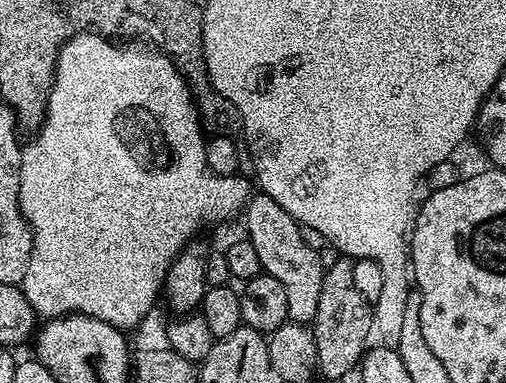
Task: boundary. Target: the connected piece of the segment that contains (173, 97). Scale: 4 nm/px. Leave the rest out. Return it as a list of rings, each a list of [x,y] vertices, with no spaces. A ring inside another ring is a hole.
[[[81,33],[73,36],[72,39],[67,39],[62,44],[60,54],[56,58],[56,74],[52,82],[52,88],[48,93],[43,123],[40,124],[38,132],[35,134],[37,136],[36,139],[32,140],[29,145],[27,143],[20,153],[20,208],[24,214],[25,221],[30,225],[30,229],[32,230],[30,265],[26,265],[26,277],[22,284],[22,290],[26,301],[30,301],[30,305],[36,310],[37,316],[43,317],[45,320],[58,319],[61,315],[89,315],[90,317],[98,317],[98,321],[106,321],[110,325],[121,329],[138,326],[151,313],[152,306],[156,303],[156,298],[161,298],[164,279],[168,276],[170,265],[180,255],[180,252],[185,250],[189,243],[193,242],[195,235],[192,234],[199,227],[208,227],[211,223],[224,223],[227,219],[234,218],[235,215],[237,218],[244,208],[248,206],[249,199],[236,193],[236,189],[234,189],[236,181],[230,181],[230,175],[215,175],[206,165],[206,135],[202,130],[200,114],[196,111],[196,101],[192,94],[192,89],[188,86],[187,78],[182,74],[181,68],[169,56],[161,53],[159,50],[140,49],[144,51],[131,51],[128,47],[118,47],[117,45],[119,45],[117,42],[111,41],[99,33]]]

